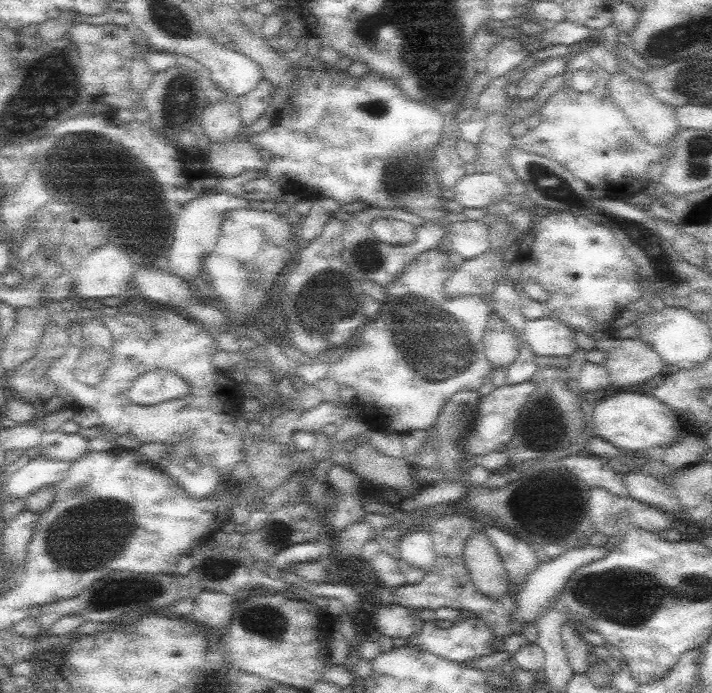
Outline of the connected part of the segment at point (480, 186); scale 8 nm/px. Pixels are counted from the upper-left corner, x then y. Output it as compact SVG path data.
M469 174L463 176L447 196L463 208L481 208L489 202L499 204L505 194L509 194L509 186L499 174Z

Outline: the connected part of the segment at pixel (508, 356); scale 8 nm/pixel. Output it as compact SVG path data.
M491 314L487 330L483 334L483 356L491 364L491 368L495 372L507 370L517 356L517 348L519 346L513 330L509 330L497 314Z

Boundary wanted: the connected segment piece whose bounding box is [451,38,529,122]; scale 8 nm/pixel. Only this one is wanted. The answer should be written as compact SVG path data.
M517 38L499 40L499 42L491 48L489 56L485 58L485 60L487 60L487 70L485 70L485 74L481 74L481 76L475 78L475 82L471 84L471 88L469 88L465 100L463 100L463 106L461 106L459 114L457 114L455 118L451 118L451 120L463 122L463 120L475 116L477 112L471 108L471 102L483 92L483 88L485 88L493 78L503 76L503 74L507 74L509 70L513 70L515 66L519 66L527 56L529 56L529 52L525 50L525 46L523 46Z

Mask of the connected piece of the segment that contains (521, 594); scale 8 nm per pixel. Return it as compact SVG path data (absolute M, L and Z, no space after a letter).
M581 544L581 546L573 546L573 548L567 548L565 554L557 556L555 560L549 558L549 562L539 562L539 566L535 570L531 570L527 576L525 576L525 582L523 582L523 590L517 592L517 612L511 614L513 616L513 632L515 634L521 634L521 624L519 622L529 622L533 624L537 620L537 616L543 612L543 608L549 606L549 600L559 596L563 592L563 586L567 582L567 578L573 574L573 570L589 564L589 562L595 562L595 560L601 560L605 558L609 552L607 548L601 548L597 544Z

